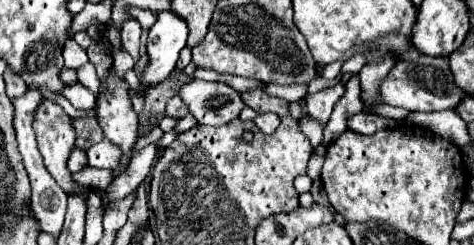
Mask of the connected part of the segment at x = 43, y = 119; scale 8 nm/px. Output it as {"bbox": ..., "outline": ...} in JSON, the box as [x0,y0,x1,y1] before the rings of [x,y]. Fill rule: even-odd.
{"bbox":[35,101,93,201],"outline":[[[43,101],[35,113],[35,135],[37,135],[37,145],[39,145],[39,151],[43,155],[43,161],[45,161],[45,167],[47,171],[55,177],[55,181],[59,183],[61,189],[65,189],[65,193],[69,195],[83,195],[85,201],[89,197],[89,193],[93,191],[91,187],[87,185],[81,185],[81,183],[75,183],[73,181],[73,175],[71,171],[67,169],[67,161],[69,161],[69,155],[71,155],[71,149],[75,147],[75,127],[73,127],[73,119],[53,101]]]}

